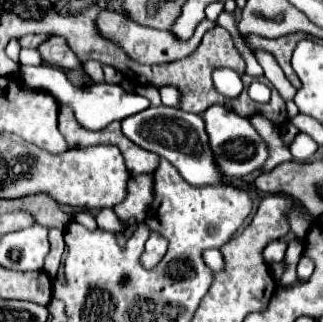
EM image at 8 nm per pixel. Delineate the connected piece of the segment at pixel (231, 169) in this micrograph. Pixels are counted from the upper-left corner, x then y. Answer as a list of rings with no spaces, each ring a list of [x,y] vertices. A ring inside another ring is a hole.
[[[213,105],[203,113],[203,119],[207,123],[209,143],[213,147],[215,159],[227,177],[245,177],[263,167],[269,157],[269,147],[247,117],[241,117],[223,105]]]

